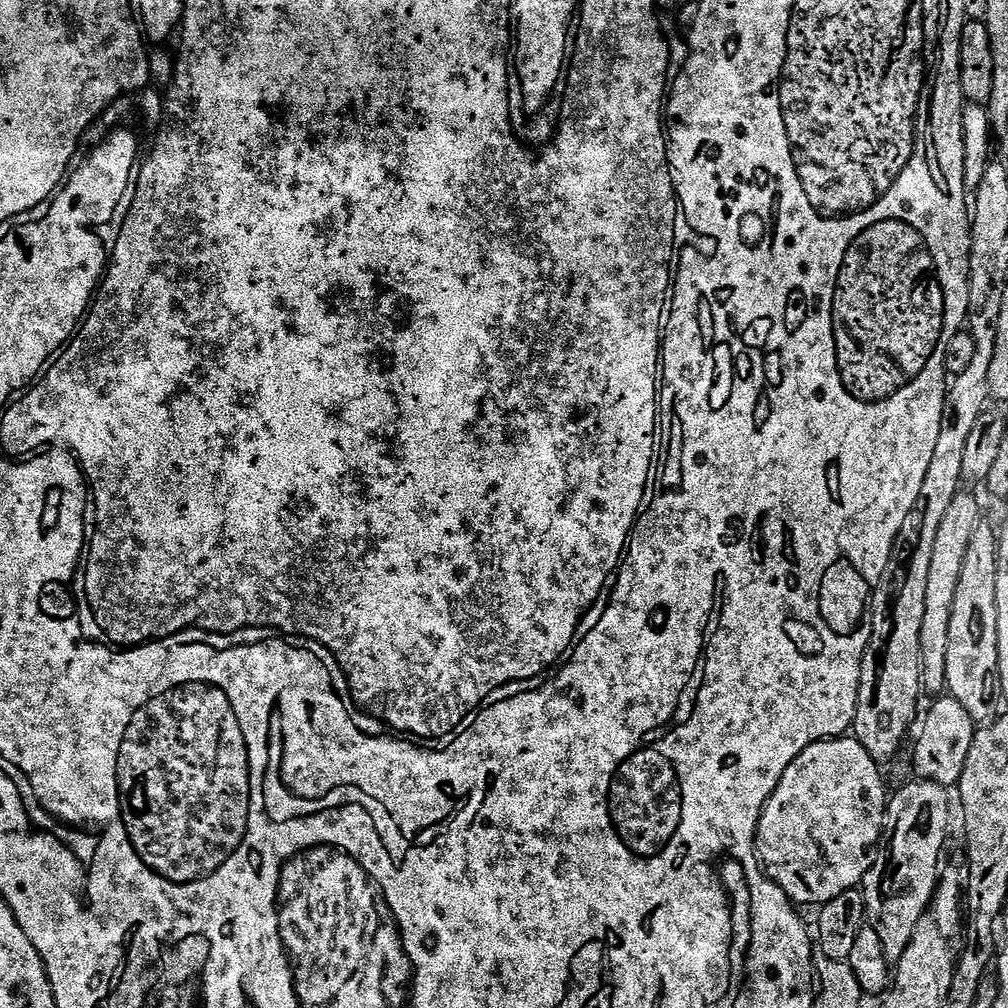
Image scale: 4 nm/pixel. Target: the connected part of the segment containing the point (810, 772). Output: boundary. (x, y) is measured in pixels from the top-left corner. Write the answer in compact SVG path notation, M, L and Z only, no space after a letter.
M852 734L806 746L806 750L786 766L756 826L756 851L768 879L782 889L793 905L823 906L838 898L838 894L846 894L863 885L884 826L886 791L880 772L881 765L870 758Z

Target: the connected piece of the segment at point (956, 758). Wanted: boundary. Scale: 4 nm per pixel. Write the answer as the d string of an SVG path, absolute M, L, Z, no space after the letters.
M944 694L933 699L931 703L932 705L928 709L925 707L922 715L913 723L910 733L912 768L916 771L913 773L919 779L929 780L952 790L960 783L962 770L966 766L966 754L970 754L970 742L974 742L978 725L970 718L970 714L966 714L962 702L958 702L952 696Z

